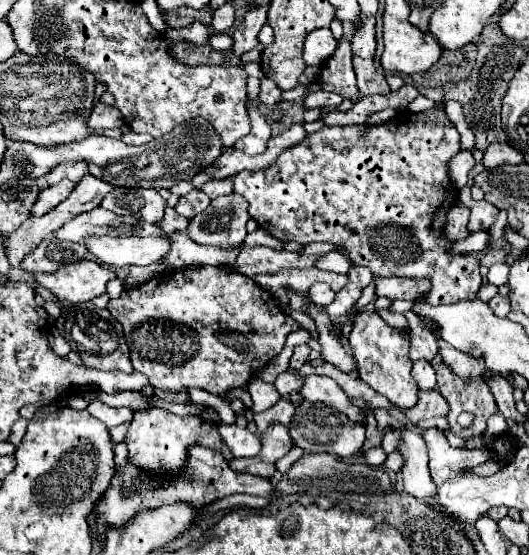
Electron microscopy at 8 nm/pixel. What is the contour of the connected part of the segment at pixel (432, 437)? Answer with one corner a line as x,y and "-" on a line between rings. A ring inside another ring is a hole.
427,428
421,432
421,438
427,444
427,454
429,454
429,470
431,478
437,486
443,482
455,478
461,474
461,470
469,466
477,466
489,460
487,456
487,444
483,450
473,450
473,462
465,462
465,450
451,448
447,438
441,434
439,428

